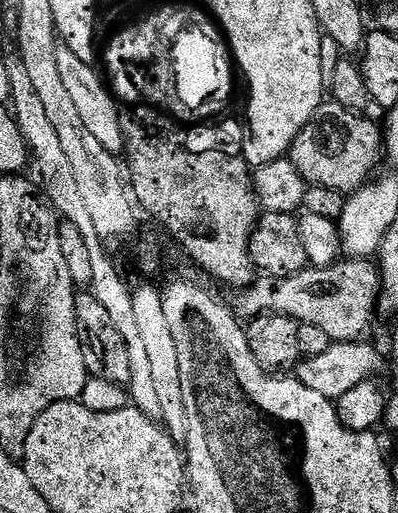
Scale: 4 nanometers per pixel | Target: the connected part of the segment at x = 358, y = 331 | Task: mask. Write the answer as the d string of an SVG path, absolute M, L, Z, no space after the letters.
M350 258L325 268L307 268L290 278L258 276L239 294L242 295L236 310L243 319L260 314L283 314L300 324L322 328L331 342L357 342L367 337L374 322L374 309L379 309L382 276L373 261Z

